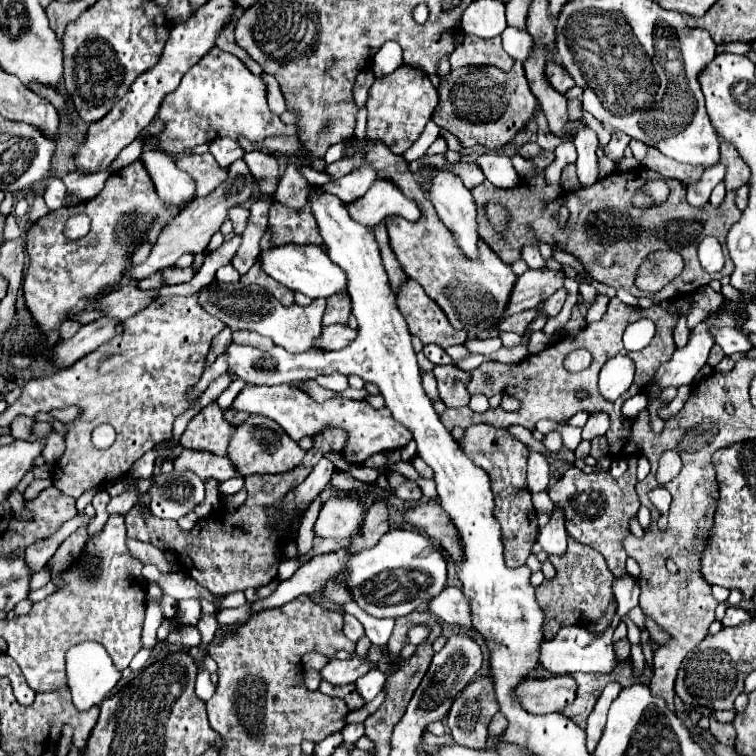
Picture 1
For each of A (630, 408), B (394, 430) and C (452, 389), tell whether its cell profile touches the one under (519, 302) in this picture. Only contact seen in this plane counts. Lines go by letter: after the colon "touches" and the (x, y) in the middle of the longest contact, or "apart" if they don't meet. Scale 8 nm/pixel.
A: apart
B: apart
C: apart

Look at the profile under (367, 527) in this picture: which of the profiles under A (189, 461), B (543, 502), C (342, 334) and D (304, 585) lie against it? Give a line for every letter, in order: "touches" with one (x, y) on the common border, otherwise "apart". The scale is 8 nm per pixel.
A: apart
B: apart
C: apart
D: touches (368, 548)

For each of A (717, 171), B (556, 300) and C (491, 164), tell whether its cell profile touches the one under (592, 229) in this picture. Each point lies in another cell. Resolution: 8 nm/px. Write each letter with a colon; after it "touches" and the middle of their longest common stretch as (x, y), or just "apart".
A: touches (691, 203)
B: apart
C: touches (503, 187)

